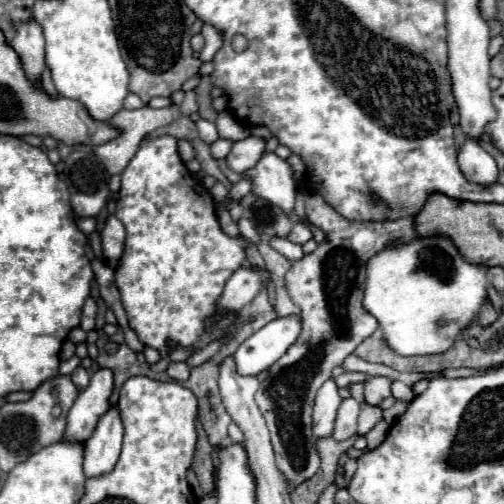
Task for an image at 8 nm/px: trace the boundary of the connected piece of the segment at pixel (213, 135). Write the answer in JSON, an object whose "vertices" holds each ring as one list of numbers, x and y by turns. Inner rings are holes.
{"vertices":[[198,120,198,122,196,122,196,128,198,128,200,138,202,138,206,144,212,144,212,142,218,140,218,130,216,130,216,126,214,126,212,122,208,122,208,120]]}

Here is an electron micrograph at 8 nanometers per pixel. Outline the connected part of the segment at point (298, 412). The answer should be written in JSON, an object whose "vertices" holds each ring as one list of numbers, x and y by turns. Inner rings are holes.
{"vertices":[[304,186,306,192,306,214,312,224,316,224,324,232,324,242,316,246,314,252,306,254,304,258,292,262,292,268,286,272,286,290,296,306,302,310,302,332,298,340,288,348,288,352,268,370,268,378,260,384,256,392,256,404,266,418,272,448,276,454,276,464,286,476,290,488,296,484,312,478,320,466,320,458,316,452,316,438,312,436,312,406,316,390,330,378,334,366,340,366,346,356,350,356,356,346,368,338,376,328,376,318,368,316,362,308,364,296,364,276,366,276,366,262,388,244,388,240,408,240,408,236,416,236,416,218,400,218,400,220,384,220,384,222,350,222,342,218,320,194,314,194,310,186]]}

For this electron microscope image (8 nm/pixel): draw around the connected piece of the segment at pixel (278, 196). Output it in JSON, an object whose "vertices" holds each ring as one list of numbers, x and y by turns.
{"vertices":[[264,154,258,164,242,172,242,176,252,182,252,194,256,198,268,200,292,216,296,186,292,168,286,160,278,158,276,154]]}

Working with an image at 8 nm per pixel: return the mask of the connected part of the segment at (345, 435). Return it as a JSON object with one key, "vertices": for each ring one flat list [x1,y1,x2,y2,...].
{"vertices":[[346,398,346,400,342,400,342,404,338,408,332,438,338,442,348,440,348,438,356,436,356,426,358,426,358,402,354,398]]}

